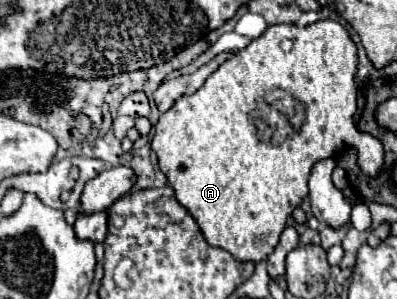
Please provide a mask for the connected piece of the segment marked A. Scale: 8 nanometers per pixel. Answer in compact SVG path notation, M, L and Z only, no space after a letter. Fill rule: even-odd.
M320 20L304 28L294 24L274 24L244 50L232 54L208 76L200 90L190 96L180 96L168 112L160 114L152 138L152 150L156 152L160 170L174 188L178 202L194 216L210 246L224 248L240 262L254 264L266 260L274 252L292 210L308 196L308 176L312 166L324 158L336 158L340 150L358 150L358 144L362 144L362 132L354 126L358 94L356 70L356 46L342 24L334 20ZM274 88L284 88L296 100L306 104L302 130L280 146L262 144L250 118L256 100Z

